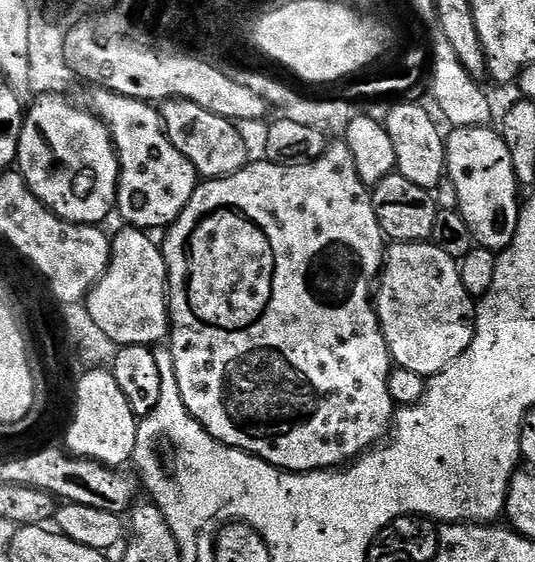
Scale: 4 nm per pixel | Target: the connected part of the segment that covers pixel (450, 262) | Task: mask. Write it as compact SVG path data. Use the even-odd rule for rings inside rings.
M395 243L387 246L382 260L380 282L376 287L376 310L378 323L382 326L382 333L390 358L397 366L412 369L412 373L423 377L439 375L468 345L474 336L475 300L464 289L464 281L460 281L459 260L448 257L444 249L435 243Z

